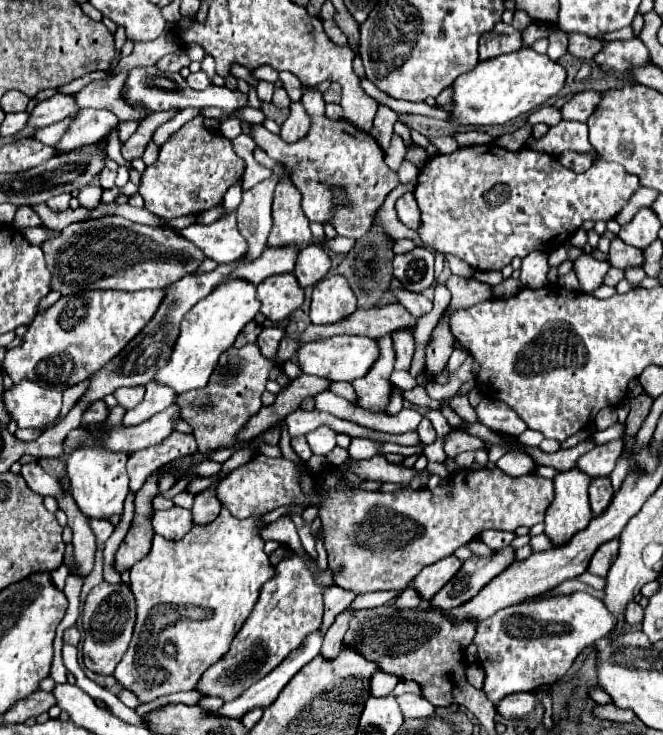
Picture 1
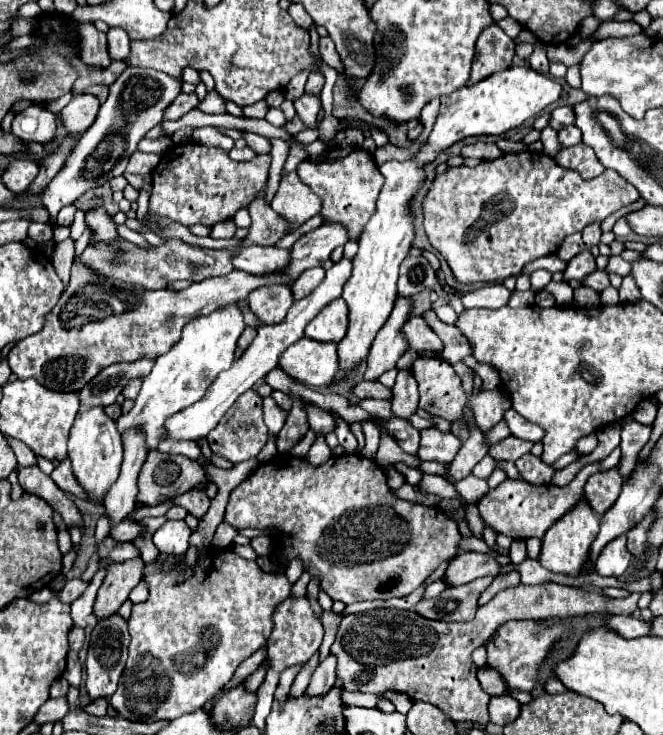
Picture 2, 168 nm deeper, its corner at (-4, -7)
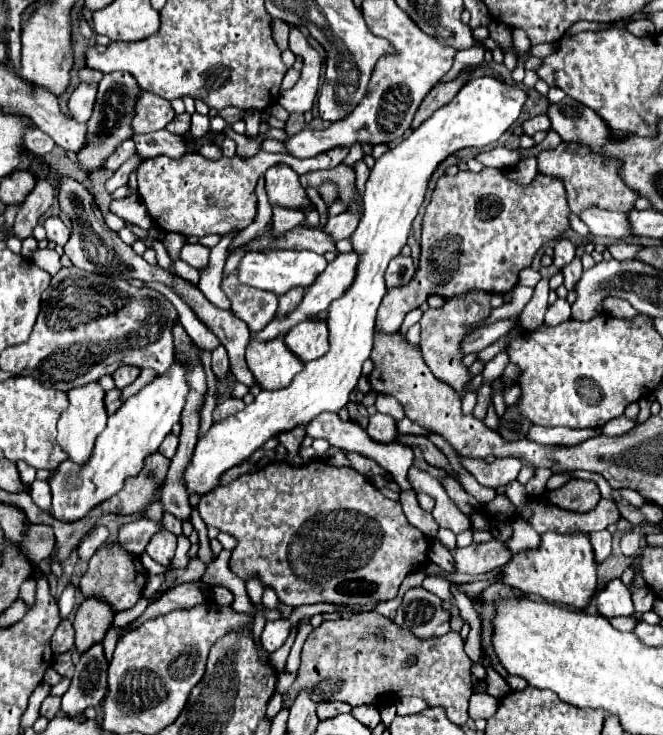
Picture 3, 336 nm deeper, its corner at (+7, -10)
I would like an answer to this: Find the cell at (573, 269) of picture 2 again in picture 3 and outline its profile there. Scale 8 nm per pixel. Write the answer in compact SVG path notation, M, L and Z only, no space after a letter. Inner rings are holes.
M559 240L555 244L555 258L553 264L561 270L563 266L567 266L571 260L575 258L575 246L569 240Z

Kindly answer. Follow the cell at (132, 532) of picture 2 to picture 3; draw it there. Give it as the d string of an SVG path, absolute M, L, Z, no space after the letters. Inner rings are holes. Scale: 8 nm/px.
M139 518L135 522L129 522L129 524L121 526L119 544L123 548L127 548L127 552L141 556L147 542L151 540L151 536L155 532L159 532L159 530L161 530L161 524L155 524L155 522L147 520L147 518Z

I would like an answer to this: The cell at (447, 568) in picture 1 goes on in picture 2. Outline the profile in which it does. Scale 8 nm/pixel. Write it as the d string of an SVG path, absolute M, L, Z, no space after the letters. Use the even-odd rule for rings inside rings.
M460 553L454 557L446 569L446 583L450 587L464 585L468 581L474 581L478 577L496 577L500 573L500 563L490 553Z

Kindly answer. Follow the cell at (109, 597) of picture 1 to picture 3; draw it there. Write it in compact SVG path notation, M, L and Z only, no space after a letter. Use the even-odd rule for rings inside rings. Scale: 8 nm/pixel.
M93 644L87 652L79 656L79 662L75 664L71 686L63 694L61 710L63 714L75 718L83 714L89 706L99 706L107 694L107 668L109 662L103 652L103 644Z

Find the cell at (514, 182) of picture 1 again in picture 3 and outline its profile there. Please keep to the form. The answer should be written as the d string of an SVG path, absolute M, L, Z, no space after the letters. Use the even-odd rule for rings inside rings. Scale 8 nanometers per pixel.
M483 168L481 172L457 172L455 176L441 176L431 194L431 202L423 216L421 234L421 264L419 272L407 286L387 290L379 312L375 334L397 334L405 314L419 308L429 294L443 298L465 294L469 290L485 290L491 294L505 294L517 284L517 276L527 268L543 244L563 236L569 224L569 202L561 178L537 174L529 184L517 184L507 178L503 168Z

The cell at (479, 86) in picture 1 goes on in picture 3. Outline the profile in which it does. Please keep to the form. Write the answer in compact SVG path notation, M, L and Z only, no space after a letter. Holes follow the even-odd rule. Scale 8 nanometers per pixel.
M493 76L473 78L449 104L433 112L433 116L415 128L409 138L375 162L365 184L363 214L351 236L353 250L359 254L357 274L351 288L329 306L329 352L309 362L287 388L261 390L253 404L211 426L211 430L197 442L191 466L185 472L189 494L211 492L225 470L247 460L269 438L293 430L299 424L307 426L321 412L339 412L349 402L349 394L361 376L361 366L373 350L375 314L387 294L383 278L387 264L399 256L401 248L407 244L411 222L423 204L431 174L449 154L461 148L483 148L495 142L517 120L527 100L527 92L517 84L507 84Z

